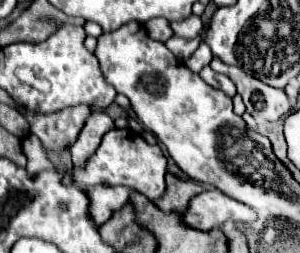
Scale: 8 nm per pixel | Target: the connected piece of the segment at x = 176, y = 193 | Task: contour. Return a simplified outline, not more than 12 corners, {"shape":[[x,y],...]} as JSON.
{"shape":[[167,174],[167,188],[154,203],[163,211],[187,209],[205,192],[199,182]]}

